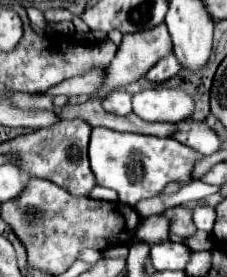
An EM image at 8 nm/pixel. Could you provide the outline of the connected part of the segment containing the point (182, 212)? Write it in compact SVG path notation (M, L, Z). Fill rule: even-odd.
M175 206L175 208L165 210L163 214L169 216L169 218L173 218L171 232L175 232L177 236L191 238L197 232L197 228L193 224L193 210L189 206Z

